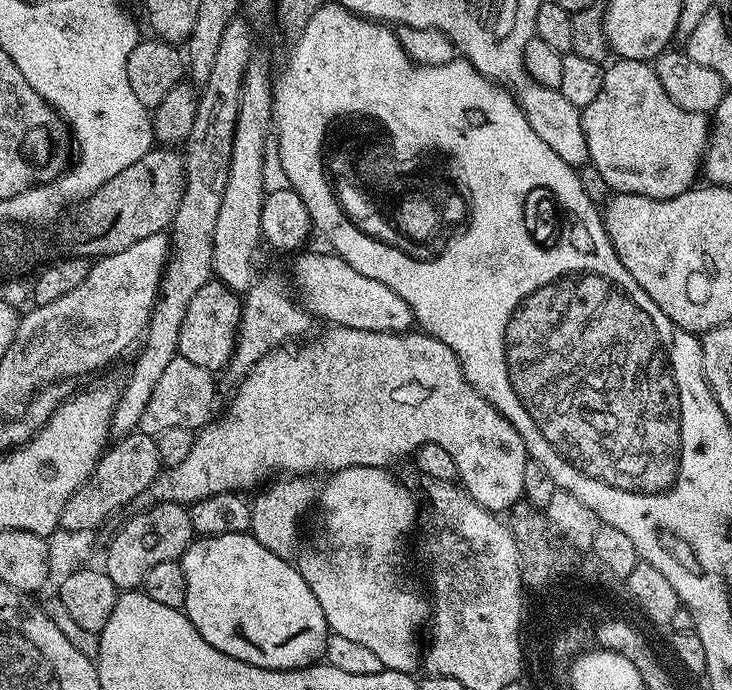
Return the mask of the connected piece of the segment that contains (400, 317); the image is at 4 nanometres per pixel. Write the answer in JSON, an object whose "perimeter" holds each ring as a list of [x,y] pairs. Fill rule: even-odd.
{"perimeter":[[[312,252],[296,264],[294,292],[309,316],[354,330],[407,332],[413,327],[410,306],[406,306],[390,286],[382,286],[382,282],[374,282],[374,278],[366,278],[366,274],[358,274],[342,257],[324,252]]]}

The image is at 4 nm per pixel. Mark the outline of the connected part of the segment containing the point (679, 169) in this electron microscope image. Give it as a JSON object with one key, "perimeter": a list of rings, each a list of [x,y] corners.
{"perimeter":[[[621,59],[615,63],[604,68],[598,98],[580,114],[588,163],[606,178],[613,193],[629,192],[669,200],[688,191],[702,172],[709,117],[702,112],[687,112],[674,103],[662,90],[651,63]]]}

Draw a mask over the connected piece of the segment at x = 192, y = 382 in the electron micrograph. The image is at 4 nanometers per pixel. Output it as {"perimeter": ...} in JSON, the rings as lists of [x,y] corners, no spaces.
{"perimeter":[[[176,355],[162,370],[162,378],[158,378],[158,384],[154,386],[149,401],[146,402],[146,410],[142,410],[139,431],[148,436],[155,436],[157,432],[167,428],[199,430],[205,427],[213,419],[212,407],[216,404],[216,386],[212,380],[213,373]]]}

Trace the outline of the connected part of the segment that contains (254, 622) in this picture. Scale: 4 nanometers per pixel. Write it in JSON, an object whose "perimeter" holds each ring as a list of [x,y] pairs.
{"perimeter":[[[248,532],[242,534],[218,534],[217,536],[201,536],[193,539],[192,545],[184,551],[184,555],[179,559],[182,566],[182,574],[186,576],[186,602],[182,611],[190,618],[194,630],[214,646],[214,650],[222,650],[222,654],[230,654],[230,658],[238,658],[247,664],[253,664],[259,668],[278,668],[281,670],[291,670],[294,668],[309,668],[323,657],[326,650],[326,642],[330,635],[326,614],[322,614],[322,606],[318,606],[318,598],[314,598],[314,590],[306,586],[306,578],[296,569],[295,563],[291,559],[270,554],[266,546],[262,546]]]}

